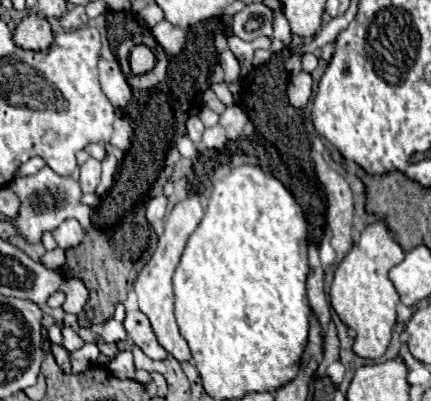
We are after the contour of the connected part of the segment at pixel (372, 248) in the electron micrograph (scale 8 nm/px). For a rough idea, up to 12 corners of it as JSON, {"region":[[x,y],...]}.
{"region":[[384,222],[336,268],[330,302],[352,350],[388,348],[400,296],[388,270],[404,252]]}

